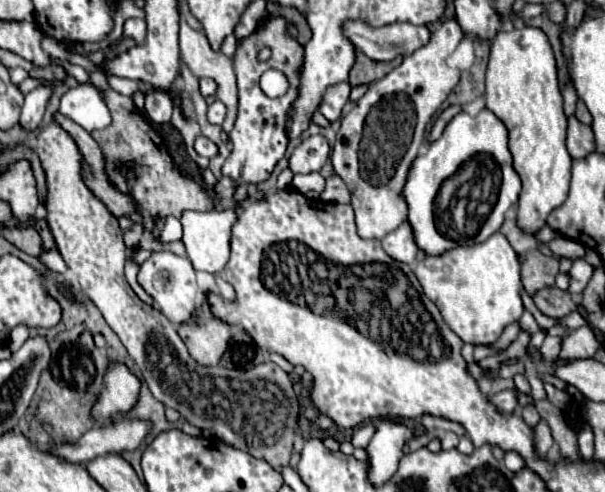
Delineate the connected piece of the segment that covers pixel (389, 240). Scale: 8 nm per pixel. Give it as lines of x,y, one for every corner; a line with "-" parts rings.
409,221
401,223
401,227
391,231
389,235
385,235
381,239
381,243
389,257
393,257
395,261
407,263
407,265
411,265
419,253
417,243
413,243
413,229
409,227

